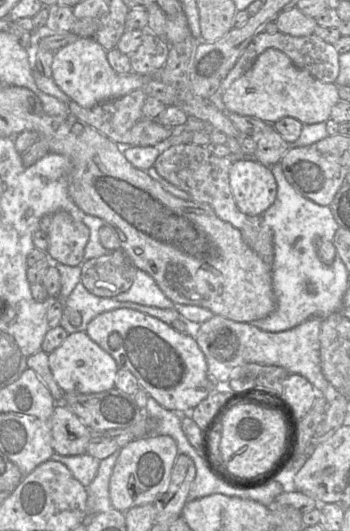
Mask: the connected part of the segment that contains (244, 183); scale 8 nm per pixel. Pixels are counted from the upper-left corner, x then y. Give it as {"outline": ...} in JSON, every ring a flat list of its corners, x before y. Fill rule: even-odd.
{"outline":[[235,160,229,172,230,188,238,209,261,216,275,201,277,184,270,167,256,160]]}

